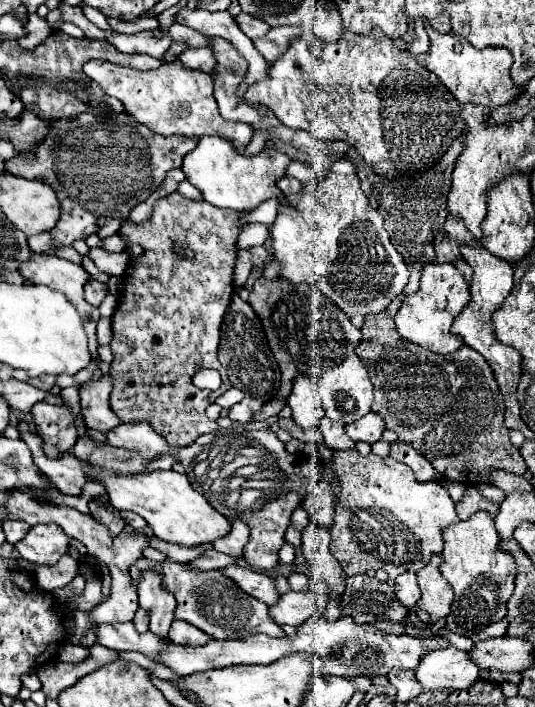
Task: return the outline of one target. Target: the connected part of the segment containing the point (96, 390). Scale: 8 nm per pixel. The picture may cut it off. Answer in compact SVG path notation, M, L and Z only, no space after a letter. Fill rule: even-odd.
M102 377L96 383L84 383L80 391L80 405L82 405L82 415L84 423L88 429L108 433L122 421L116 417L116 413L110 409L108 397L112 389L112 379Z

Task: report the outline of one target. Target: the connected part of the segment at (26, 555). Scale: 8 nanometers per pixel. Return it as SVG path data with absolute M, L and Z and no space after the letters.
M48 523L32 527L28 535L16 543L16 549L26 561L36 565L56 565L68 551L68 543L70 537L56 523Z

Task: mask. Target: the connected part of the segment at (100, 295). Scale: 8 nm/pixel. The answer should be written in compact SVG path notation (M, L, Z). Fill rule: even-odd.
M92 279L92 285L88 285L84 297L86 297L86 301L88 301L92 307L100 307L100 303L102 303L104 297L106 297L106 293L108 293L106 285L100 283L100 281L96 281L96 279Z

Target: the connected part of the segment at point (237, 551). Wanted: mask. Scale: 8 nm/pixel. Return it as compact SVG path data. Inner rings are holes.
M234 519L232 521L232 533L228 533L228 537L224 537L224 541L216 541L214 549L222 551L222 553L226 553L234 559L240 559L242 553L244 553L246 543L248 543L248 537L250 537L248 527L242 521Z

